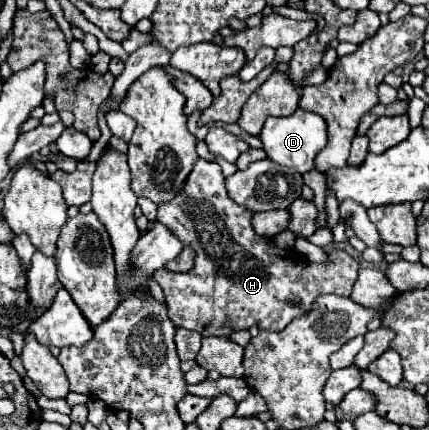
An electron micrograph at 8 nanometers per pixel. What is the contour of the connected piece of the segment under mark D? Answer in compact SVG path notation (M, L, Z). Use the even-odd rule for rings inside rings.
M297 109L297 111L299 113L293 113L289 117L269 117L259 137L263 141L263 151L273 163L281 167L297 169L297 173L303 175L315 169L315 163L313 163L315 155L327 145L327 129L325 129L325 121L321 115L309 113L303 109Z

